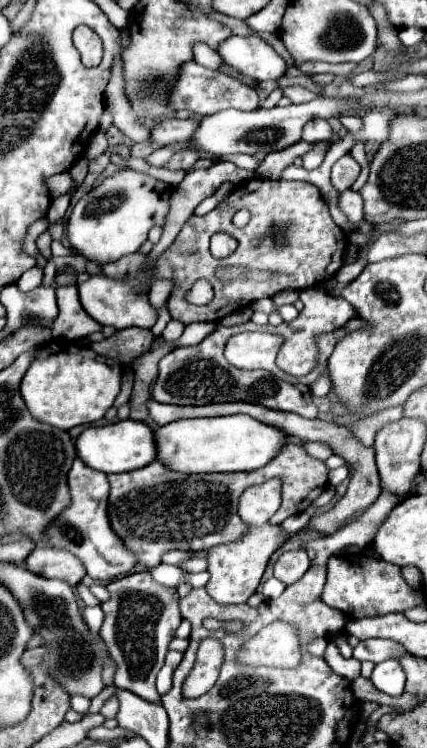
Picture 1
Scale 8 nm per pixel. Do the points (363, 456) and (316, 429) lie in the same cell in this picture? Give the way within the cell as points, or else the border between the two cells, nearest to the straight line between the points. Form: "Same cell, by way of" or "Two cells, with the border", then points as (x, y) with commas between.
Same cell, by way of (339, 446)

